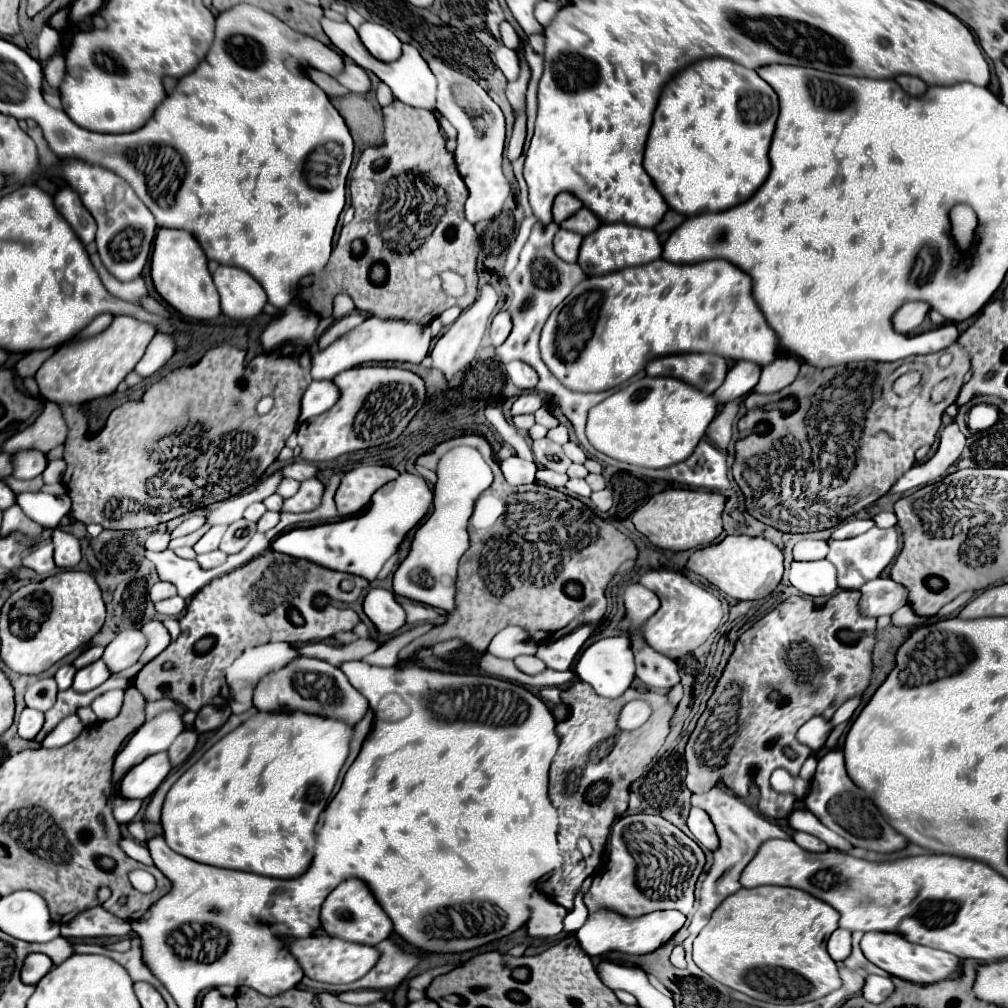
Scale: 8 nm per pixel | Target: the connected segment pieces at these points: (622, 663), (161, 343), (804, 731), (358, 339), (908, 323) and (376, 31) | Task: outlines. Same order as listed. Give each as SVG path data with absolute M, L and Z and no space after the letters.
M627 635L619 637L607 637L597 643L593 643L589 649L583 651L579 657L579 663L575 665L575 673L579 671L579 679L589 683L601 697L619 697L623 695L631 681L635 679L635 663L633 663L633 651L631 651L631 641Z
M157 333L153 337L153 341L149 343L147 347L147 353L143 355L143 359L137 363L135 371L137 375L141 377L151 377L155 371L159 371L175 353L175 347L173 347L173 339L169 339L167 335L161 335Z
M813 717L799 729L797 739L816 752L824 746L831 729L833 729L833 725L829 721L825 721L823 717Z
M369 317L357 329L349 331L327 349L319 351L317 343L309 346L310 355L313 355L313 379L333 379L337 373L351 369L363 363L383 363L383 361L401 361L401 363L421 363L431 345L431 329L419 327L415 323L403 319L377 319Z
M913 301L913 303L905 303L903 307L897 309L897 313L893 315L893 329L897 333L911 333L913 329L917 329L925 315L929 313L929 305L923 301Z
M367 21L357 29L367 51L379 61L395 61L401 55L401 41L387 27Z

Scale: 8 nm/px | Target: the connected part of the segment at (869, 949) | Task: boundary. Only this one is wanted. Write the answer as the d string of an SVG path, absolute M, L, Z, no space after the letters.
M877 931L865 933L861 939L861 951L879 969L887 971L893 977L899 977L903 981L911 981L917 985L931 985L931 983L943 981L951 973L955 973L959 967L959 959L955 955L949 955L939 949L929 949L923 945L909 943L897 933L877 933Z

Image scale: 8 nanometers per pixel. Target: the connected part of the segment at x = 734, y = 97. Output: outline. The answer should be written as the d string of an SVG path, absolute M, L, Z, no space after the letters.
M701 59L677 73L663 89L649 131L643 167L671 209L681 215L731 209L749 199L769 175L769 143L779 115L777 95L757 71L731 59Z

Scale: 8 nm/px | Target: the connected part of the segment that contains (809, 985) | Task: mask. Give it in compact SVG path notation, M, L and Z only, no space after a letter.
M741 887L737 893L729 895L721 907L711 915L709 923L701 929L693 943L693 961L715 981L727 987L745 987L735 989L753 999L767 1003L807 1003L829 995L841 987L835 961L827 953L827 939L837 929L839 913L825 901L803 893L801 889L789 887Z

